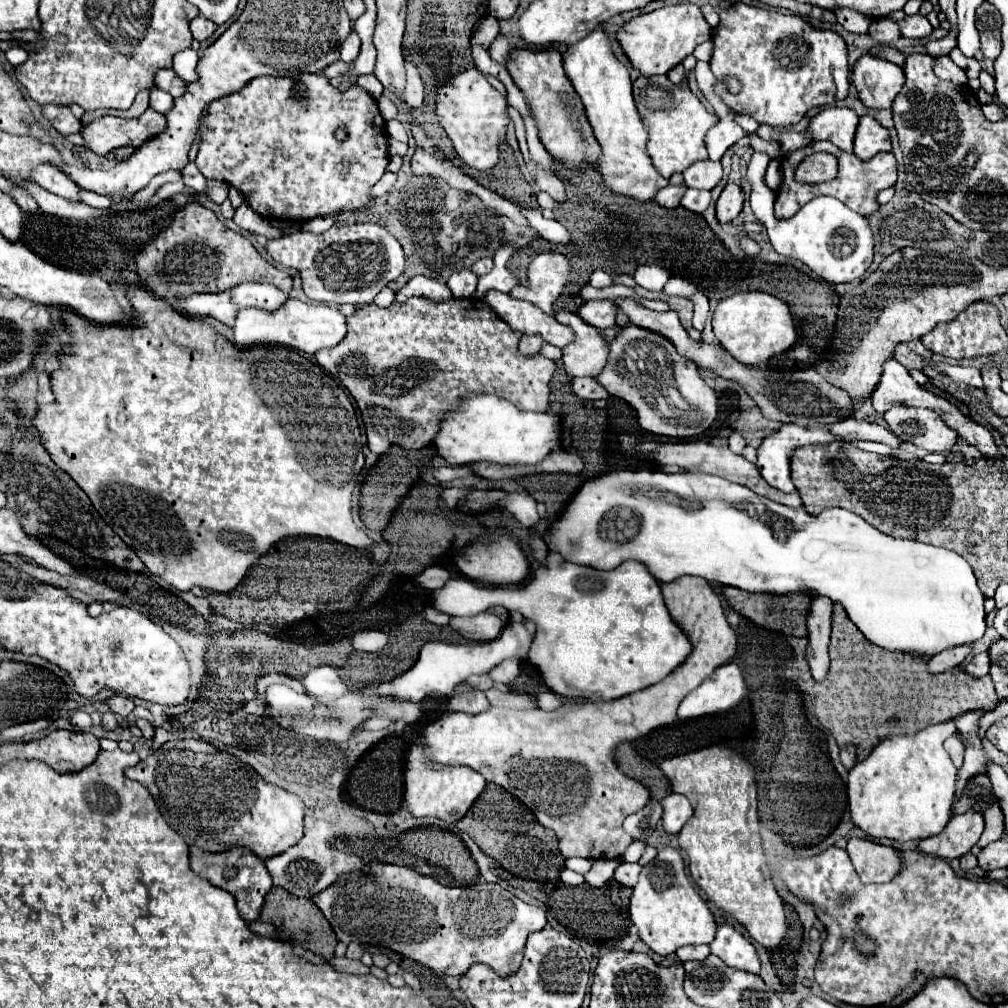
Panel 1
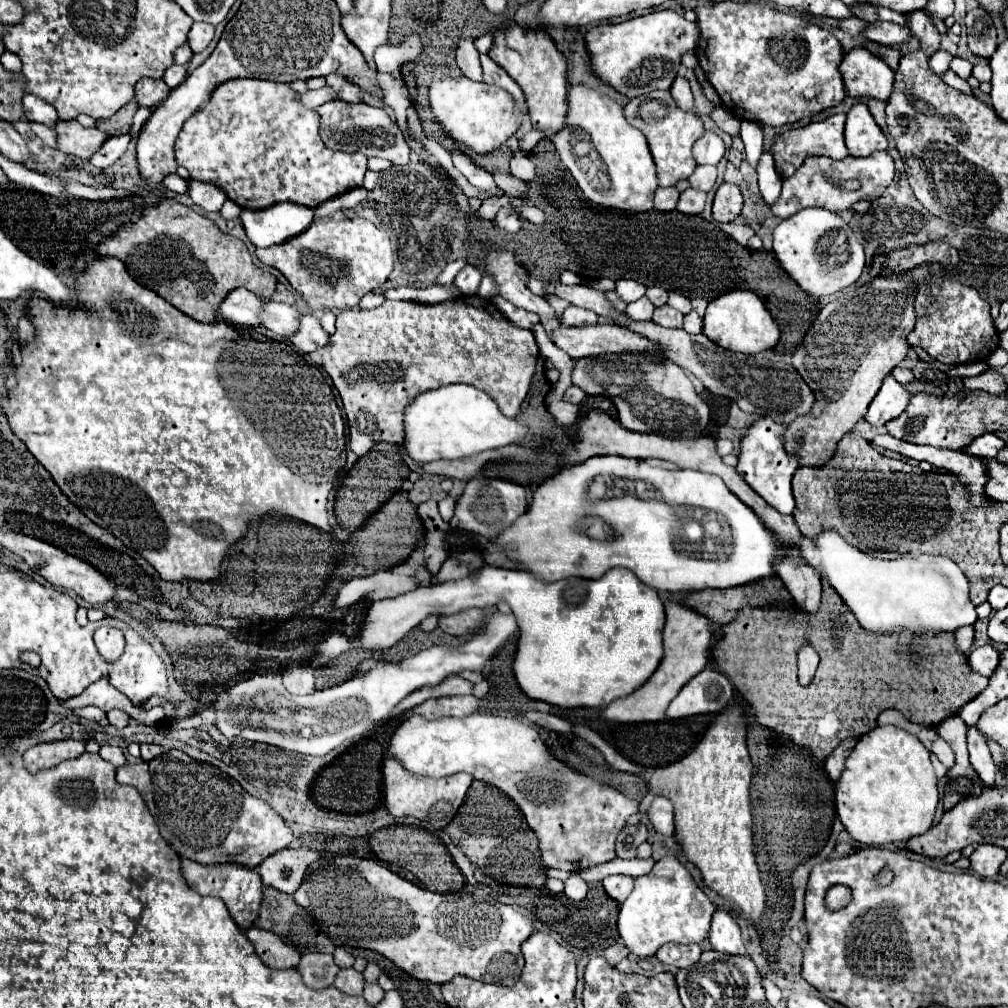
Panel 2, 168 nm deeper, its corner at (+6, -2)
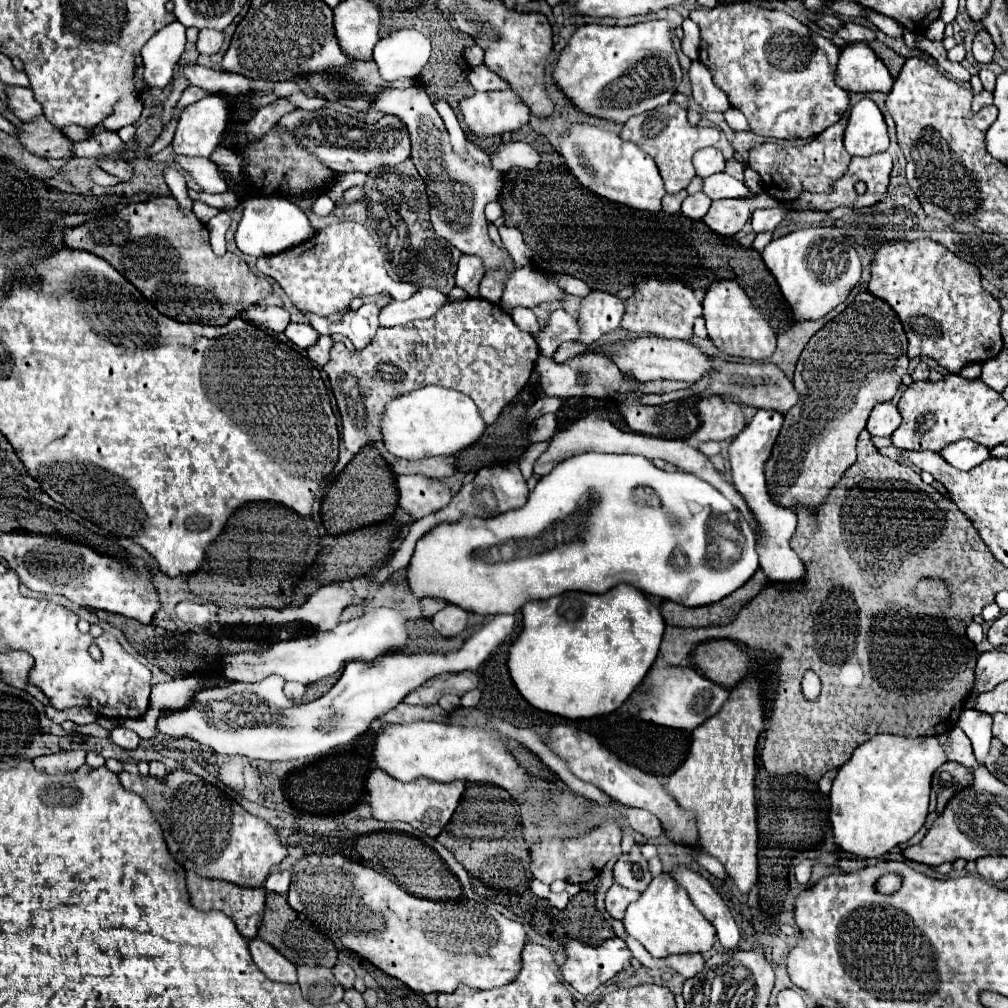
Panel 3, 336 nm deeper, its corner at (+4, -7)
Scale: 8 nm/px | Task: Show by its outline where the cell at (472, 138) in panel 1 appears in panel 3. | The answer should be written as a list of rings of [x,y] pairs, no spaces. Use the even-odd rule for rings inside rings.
[[[514,90],[478,92],[460,102],[466,126],[478,136],[500,136],[528,124],[530,110]]]

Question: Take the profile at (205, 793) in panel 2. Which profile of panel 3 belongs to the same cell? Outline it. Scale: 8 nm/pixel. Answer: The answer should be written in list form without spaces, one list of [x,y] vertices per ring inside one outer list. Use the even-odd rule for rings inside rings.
[[[176,770],[162,780],[132,776],[128,772],[120,772],[118,778],[126,790],[144,798],[160,822],[168,850],[178,864],[182,864],[186,870],[194,870],[198,876],[226,880],[246,888],[260,888],[264,886],[270,870],[274,870],[288,856],[276,830],[264,818],[248,814],[220,788],[208,784],[200,776],[186,770]]]

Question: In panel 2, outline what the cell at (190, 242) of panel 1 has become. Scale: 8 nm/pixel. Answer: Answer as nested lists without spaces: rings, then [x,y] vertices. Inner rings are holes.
[[[162,199],[156,207],[144,209],[138,223],[124,225],[114,237],[104,239],[98,247],[98,253],[120,259],[126,265],[132,279],[136,279],[136,283],[152,289],[178,311],[186,313],[188,317],[200,323],[212,323],[220,301],[226,297],[228,291],[236,287],[246,287],[262,299],[270,299],[276,291],[276,277],[252,263],[252,255],[248,253],[244,241],[220,231],[210,219],[198,215],[196,211],[174,199]]]

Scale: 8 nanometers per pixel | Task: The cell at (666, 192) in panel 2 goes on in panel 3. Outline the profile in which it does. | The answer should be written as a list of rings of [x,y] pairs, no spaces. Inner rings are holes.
[[[682,190],[682,192],[678,192],[678,194],[666,194],[664,200],[662,200],[662,210],[668,212],[668,214],[680,212],[680,206],[682,206],[682,202],[684,202],[686,196],[688,196],[686,190]]]

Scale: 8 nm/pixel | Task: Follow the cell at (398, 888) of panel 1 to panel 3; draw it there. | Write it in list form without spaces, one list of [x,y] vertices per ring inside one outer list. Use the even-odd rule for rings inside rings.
[[[306,854],[292,866],[292,880],[288,890],[288,904],[296,910],[306,914],[322,932],[326,932],[332,942],[342,944],[348,950],[354,950],[358,956],[372,962],[384,974],[398,978],[414,992],[430,994],[430,992],[454,992],[460,984],[472,988],[496,988],[512,982],[520,968],[520,952],[526,944],[526,932],[522,924],[506,924],[506,932],[498,936],[498,944],[490,944],[490,952],[486,956],[474,956],[474,952],[450,952],[450,948],[442,948],[442,944],[434,944],[434,936],[426,932],[426,912],[430,912],[430,900],[412,896],[404,892],[398,884],[388,880],[384,874],[360,866],[342,854]]]

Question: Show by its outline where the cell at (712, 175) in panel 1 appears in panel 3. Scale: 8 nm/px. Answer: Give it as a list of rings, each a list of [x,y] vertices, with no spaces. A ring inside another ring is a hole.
[[[714,174],[704,178],[704,192],[712,198],[754,198],[756,192],[748,190],[740,180],[728,176],[728,174]]]

